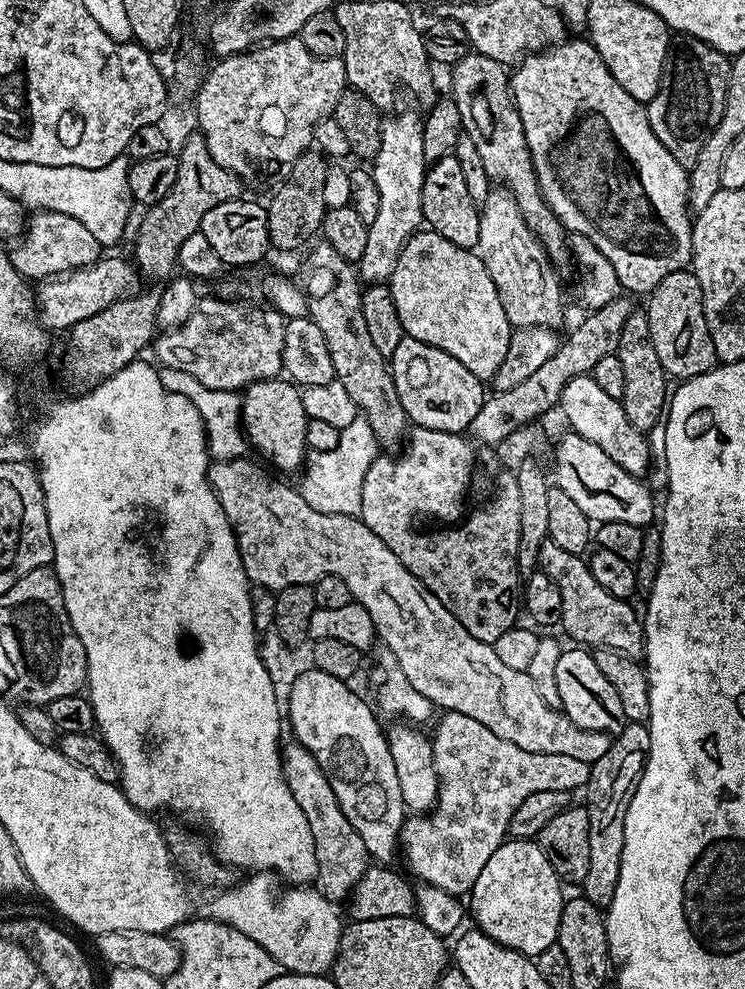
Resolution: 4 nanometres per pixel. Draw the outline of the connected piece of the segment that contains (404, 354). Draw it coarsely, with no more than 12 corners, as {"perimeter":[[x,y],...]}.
{"perimeter":[[404,335],[390,357],[415,427],[471,429],[485,385]]}

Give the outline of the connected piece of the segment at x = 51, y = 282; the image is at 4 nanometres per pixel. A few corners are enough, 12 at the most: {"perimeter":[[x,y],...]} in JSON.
{"perimeter":[[107,256],[35,285],[45,329],[63,333],[141,291],[135,263]]}

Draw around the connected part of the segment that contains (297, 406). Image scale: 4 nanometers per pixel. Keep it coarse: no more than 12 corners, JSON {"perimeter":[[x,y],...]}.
{"perimeter":[[249,384],[241,423],[278,469],[305,463],[308,415],[300,388]]}

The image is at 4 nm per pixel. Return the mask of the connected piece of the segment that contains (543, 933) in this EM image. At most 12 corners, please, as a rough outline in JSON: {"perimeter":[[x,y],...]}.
{"perimeter":[[508,838],[470,893],[475,927],[535,958],[566,899],[535,839]]}

